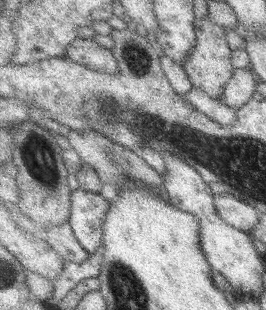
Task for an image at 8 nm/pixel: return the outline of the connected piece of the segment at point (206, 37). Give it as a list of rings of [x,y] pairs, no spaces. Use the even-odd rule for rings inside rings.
[[[207,17],[199,18],[196,20],[196,49],[192,51],[190,57],[188,57],[184,63],[183,68],[188,75],[189,81],[192,86],[203,91],[207,96],[221,100],[223,96],[223,87],[232,79],[235,67],[232,63],[232,50],[229,49],[227,41],[225,41],[225,35],[227,35],[227,29],[243,29],[243,27],[221,27],[212,22]]]

